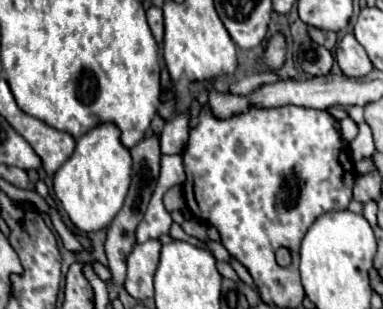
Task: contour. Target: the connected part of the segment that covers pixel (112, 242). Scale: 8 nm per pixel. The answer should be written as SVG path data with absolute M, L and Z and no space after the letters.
M156 137L144 139L140 141L136 147L130 149L132 159L134 159L134 167L132 167L132 183L130 183L130 191L126 195L124 207L120 209L120 213L114 217L110 229L108 229L108 239L106 239L106 255L108 255L108 269L112 273L112 283L122 287L124 285L124 277L126 277L126 255L132 251L134 243L136 243L136 227L144 217L144 211L148 207L148 201L152 197L152 191L156 187L156 179L158 179L158 169L160 169L160 141Z

